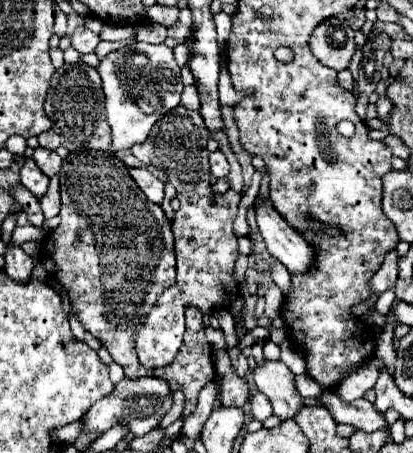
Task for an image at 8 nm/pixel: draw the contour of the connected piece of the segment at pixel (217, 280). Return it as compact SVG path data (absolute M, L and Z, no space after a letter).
M177 106L155 124L145 144L135 144L131 148L141 162L157 166L167 174L167 180L175 186L177 200L181 202L171 224L175 236L177 282L157 298L153 310L147 314L143 330L137 336L137 354L145 368L161 368L175 360L183 342L186 330L184 314L189 304L197 306L203 314L211 314L215 310L229 310L231 304L241 298L239 282L235 278L235 260L239 250L237 236L233 232L241 194L235 190L227 190L225 194L213 192L209 182L207 140L209 134L201 114L197 110Z

